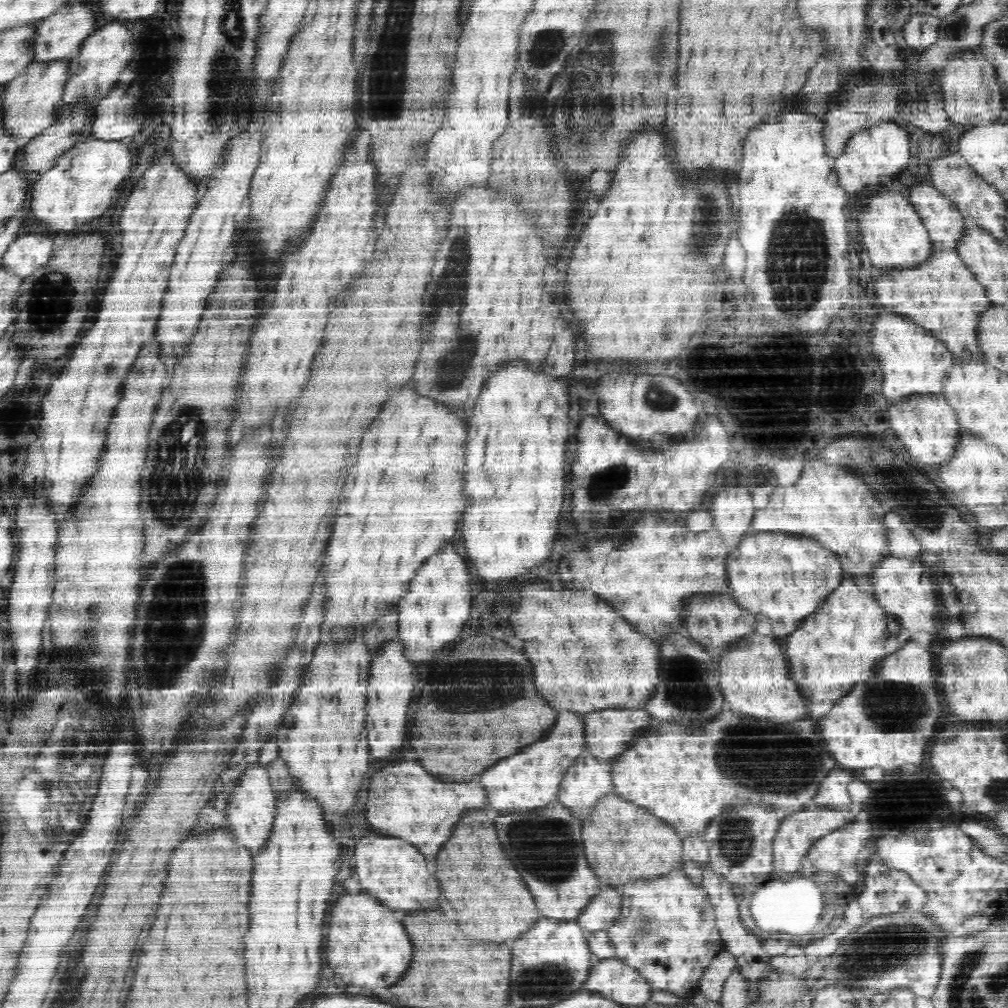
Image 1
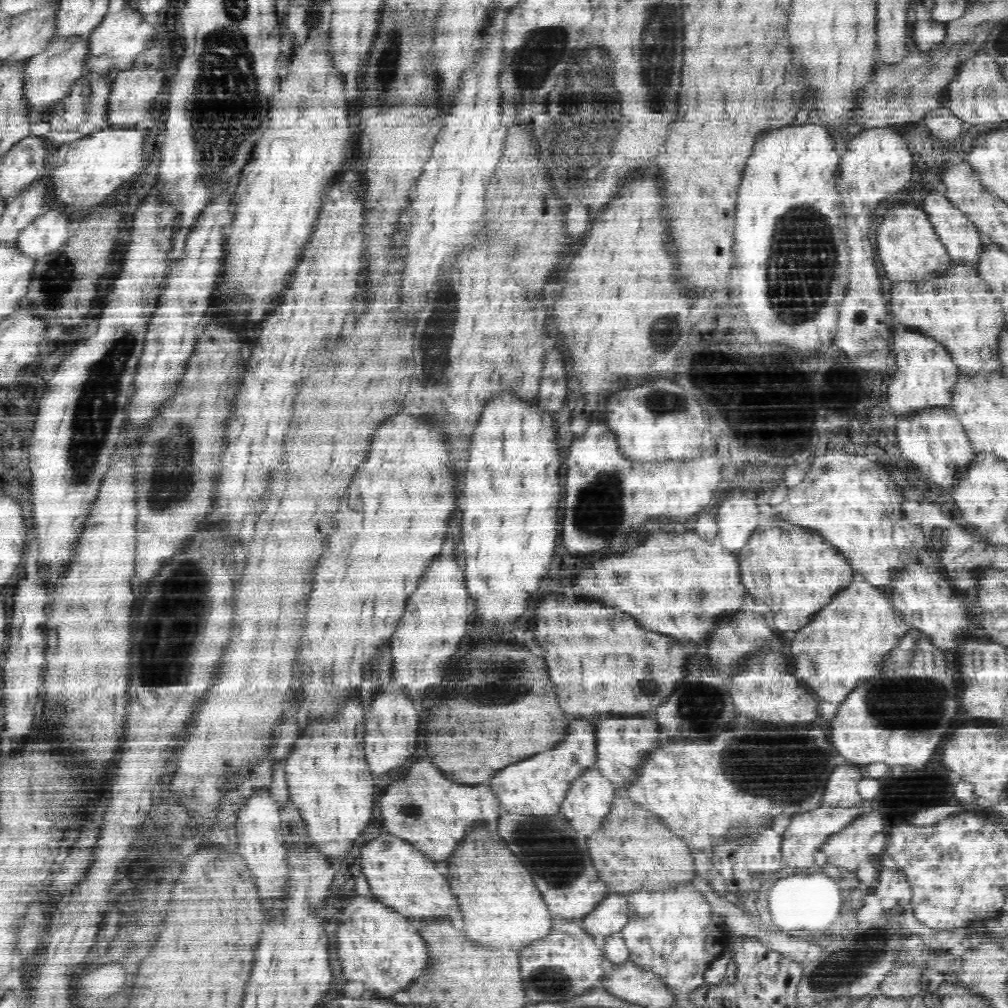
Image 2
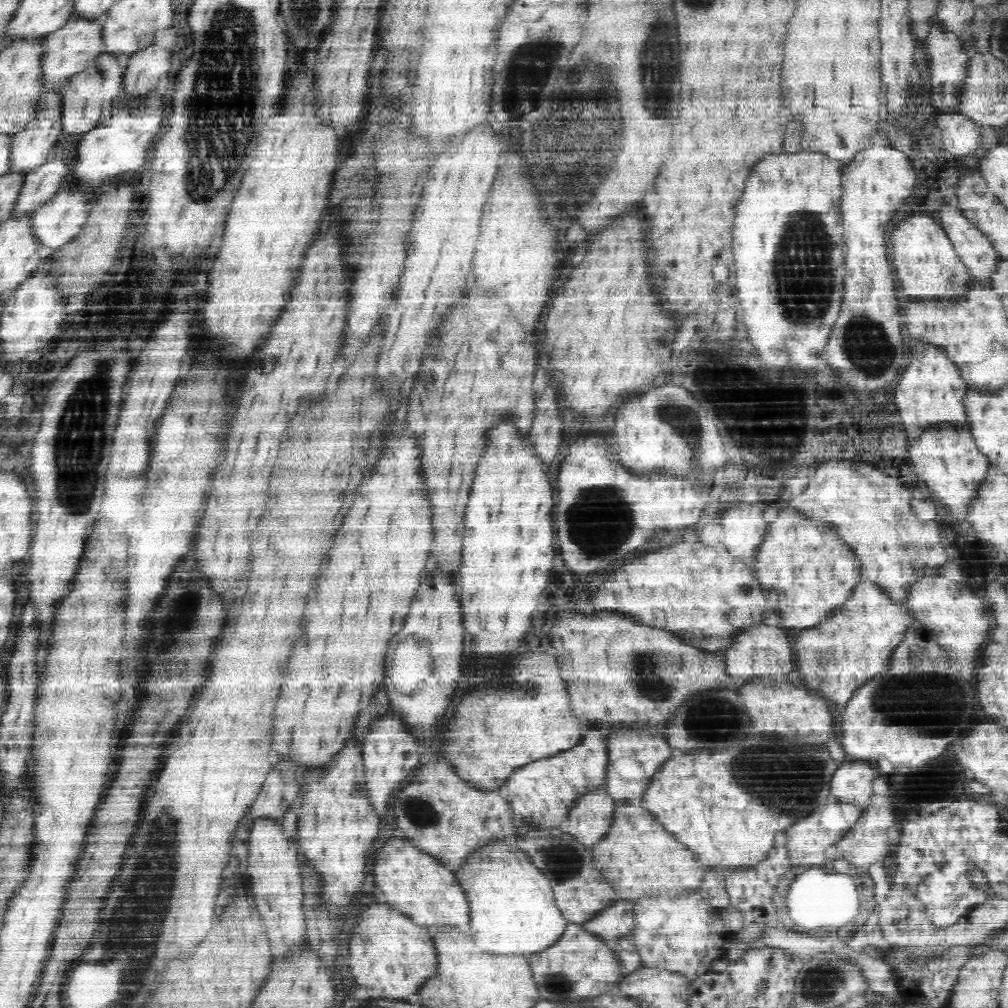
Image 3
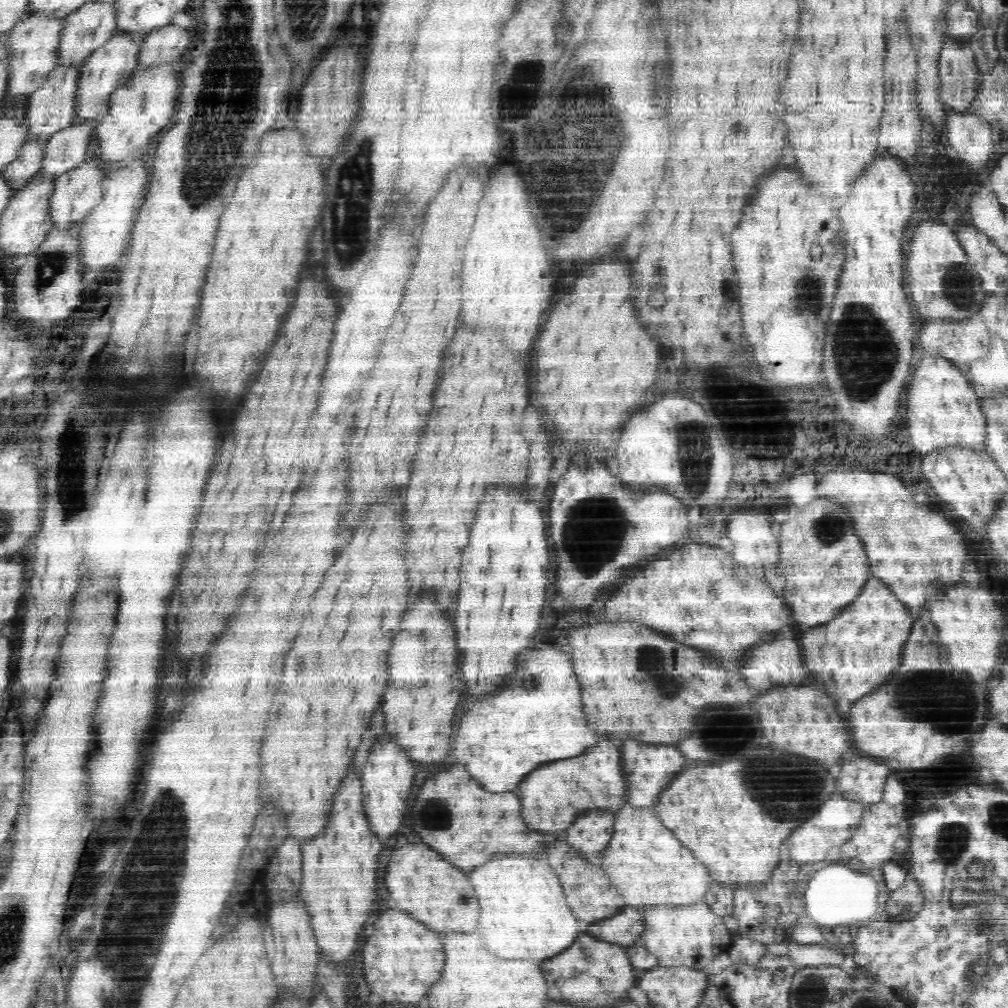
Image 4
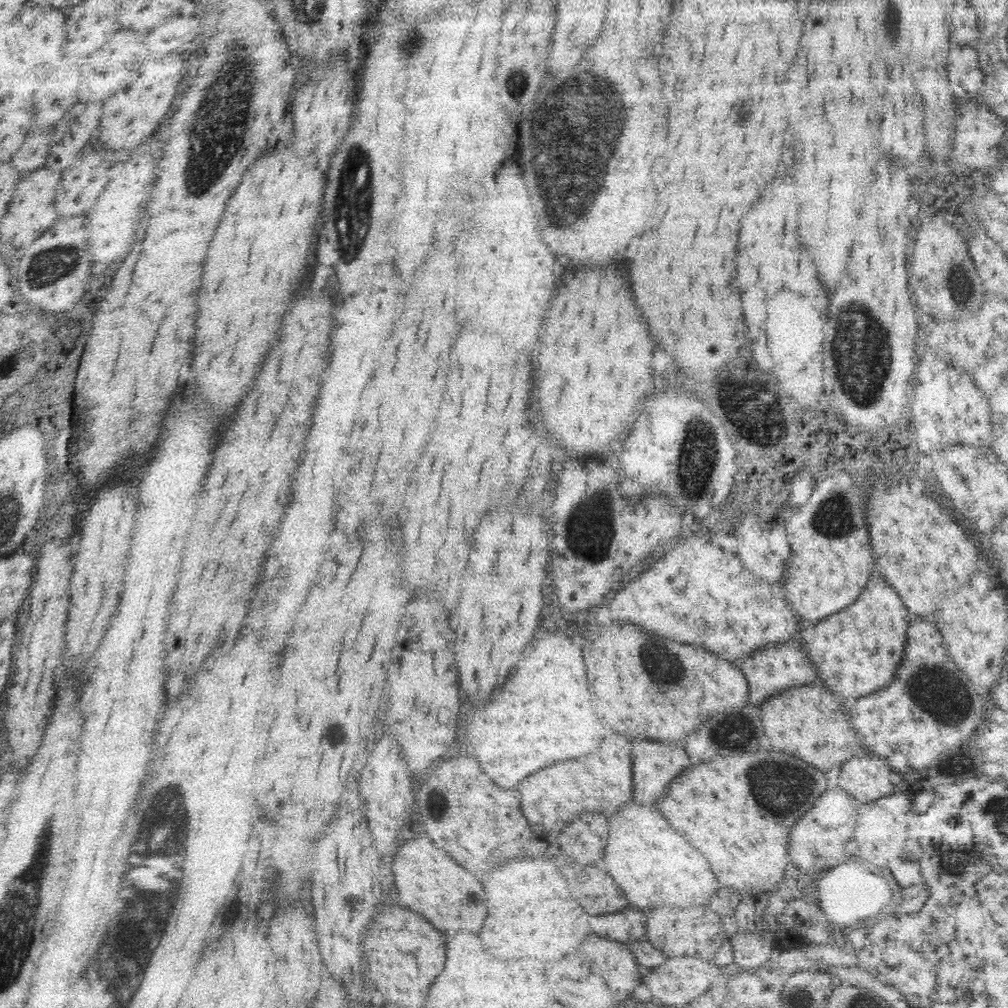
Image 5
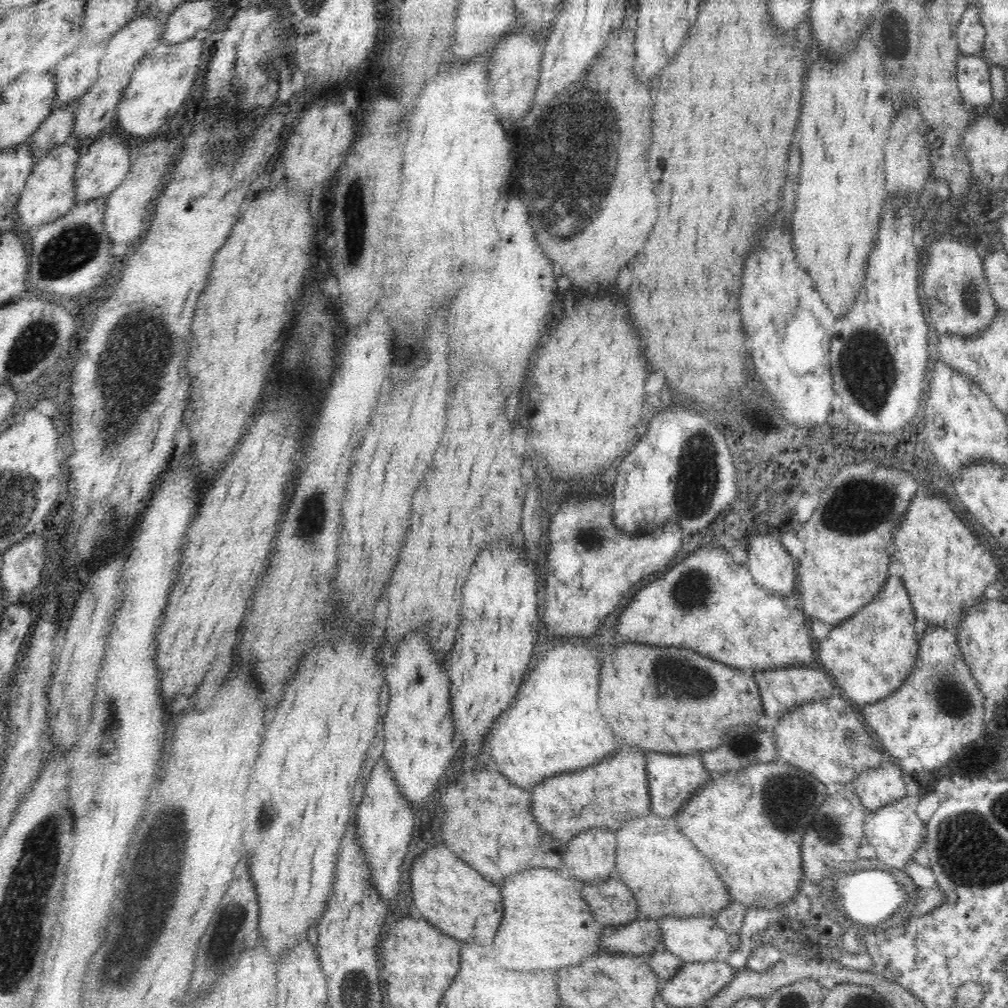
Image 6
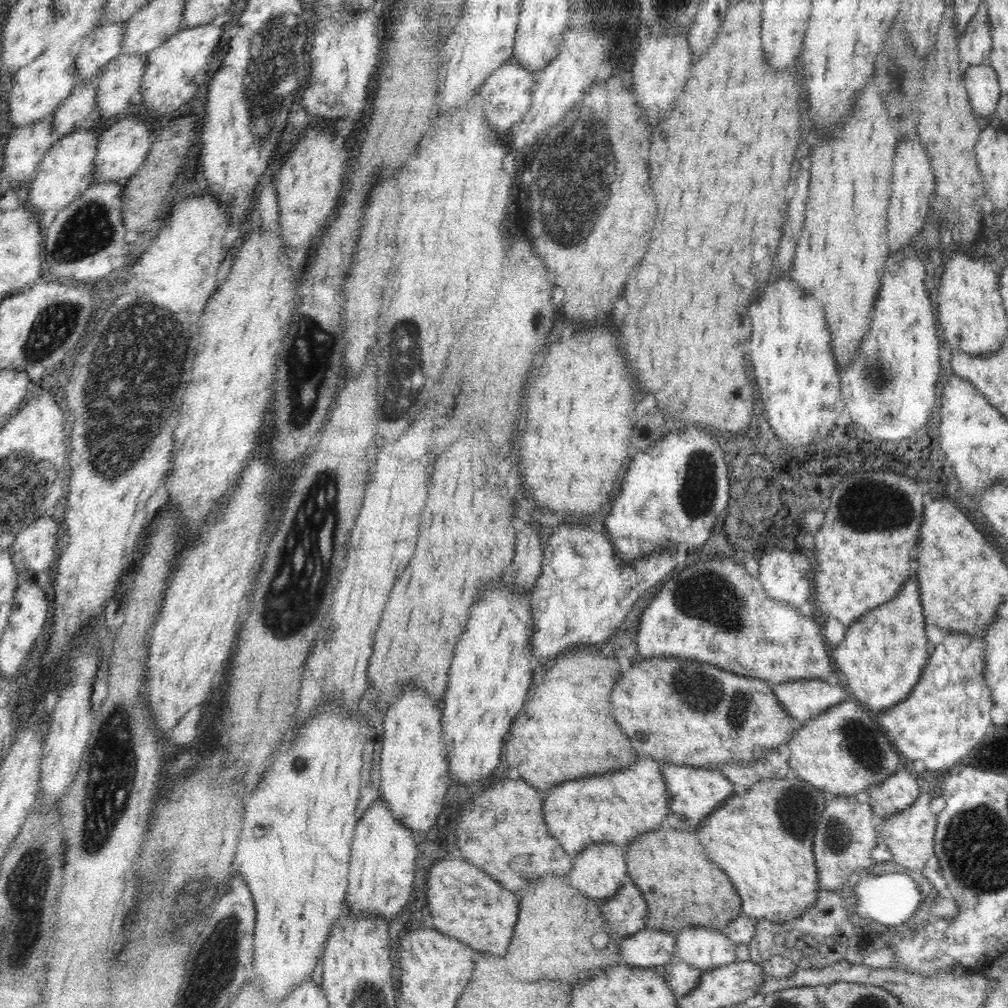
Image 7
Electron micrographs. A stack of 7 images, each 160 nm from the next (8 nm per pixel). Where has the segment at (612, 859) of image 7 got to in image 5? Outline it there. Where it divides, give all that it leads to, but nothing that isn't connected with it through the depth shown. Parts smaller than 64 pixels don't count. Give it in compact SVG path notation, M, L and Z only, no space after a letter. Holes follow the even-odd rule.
M580 820L574 822L562 836L560 844L562 848L580 864L602 866L602 852L608 844L608 832L610 822L604 820ZM600 854L600 856L598 856Z

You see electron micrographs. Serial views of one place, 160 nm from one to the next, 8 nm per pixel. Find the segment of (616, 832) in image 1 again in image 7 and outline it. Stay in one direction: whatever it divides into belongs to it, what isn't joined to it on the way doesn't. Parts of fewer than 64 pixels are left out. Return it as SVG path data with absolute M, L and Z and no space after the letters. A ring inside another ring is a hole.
M667 822L641 834L628 846L624 854L627 874L647 902L648 928L670 932L680 922L678 929L704 927L726 933L731 920L742 914L741 896L708 856L694 832L675 829Z

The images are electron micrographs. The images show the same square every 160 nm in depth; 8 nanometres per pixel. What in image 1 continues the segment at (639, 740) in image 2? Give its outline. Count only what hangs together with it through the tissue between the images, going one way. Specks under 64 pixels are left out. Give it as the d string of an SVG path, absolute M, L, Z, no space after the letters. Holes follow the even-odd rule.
M600 710L596 714L586 713L582 718L590 756L610 768L629 748L632 748L634 740L643 735L644 728L652 724L652 718L646 710Z

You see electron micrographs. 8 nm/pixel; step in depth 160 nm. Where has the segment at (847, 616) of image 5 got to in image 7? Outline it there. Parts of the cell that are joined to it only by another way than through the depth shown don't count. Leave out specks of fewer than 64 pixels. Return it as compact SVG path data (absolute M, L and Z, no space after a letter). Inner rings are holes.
M910 576L894 598L862 614L848 626L842 644L830 647L836 681L848 686L846 689L852 697L858 698L872 714L885 711L906 698L929 661L925 616L920 602L918 584ZM838 678L842 678L842 682Z

